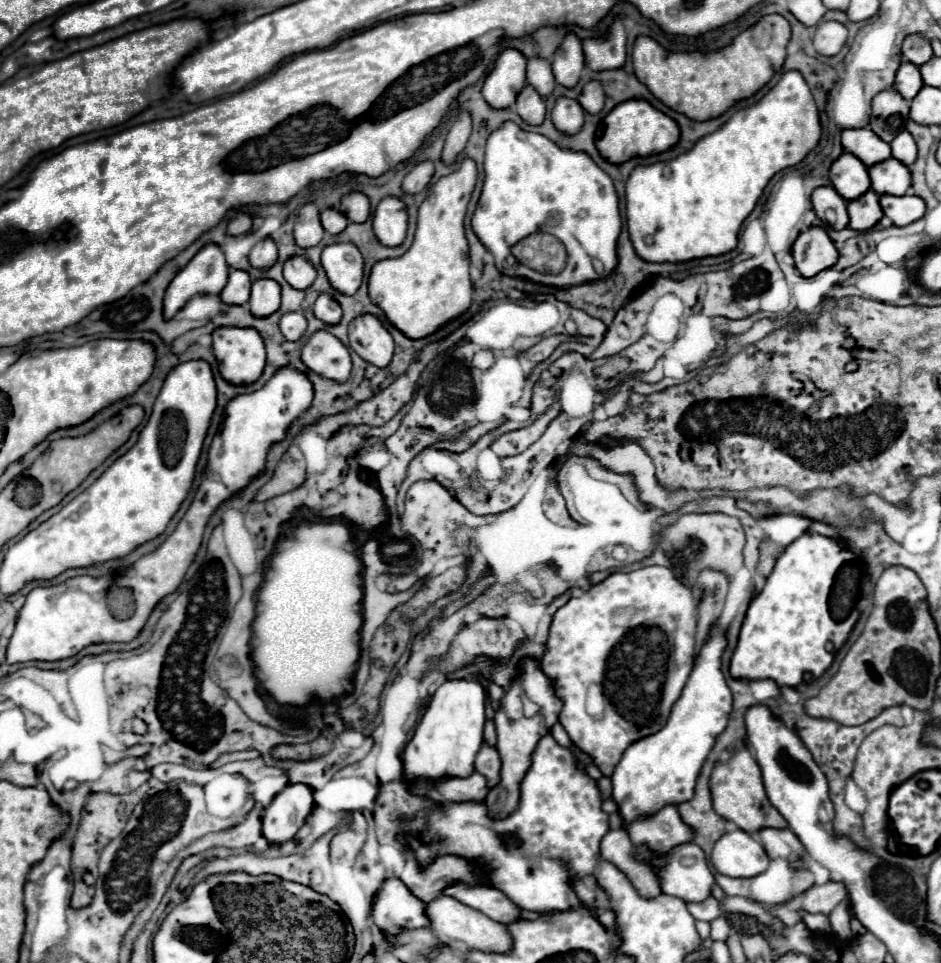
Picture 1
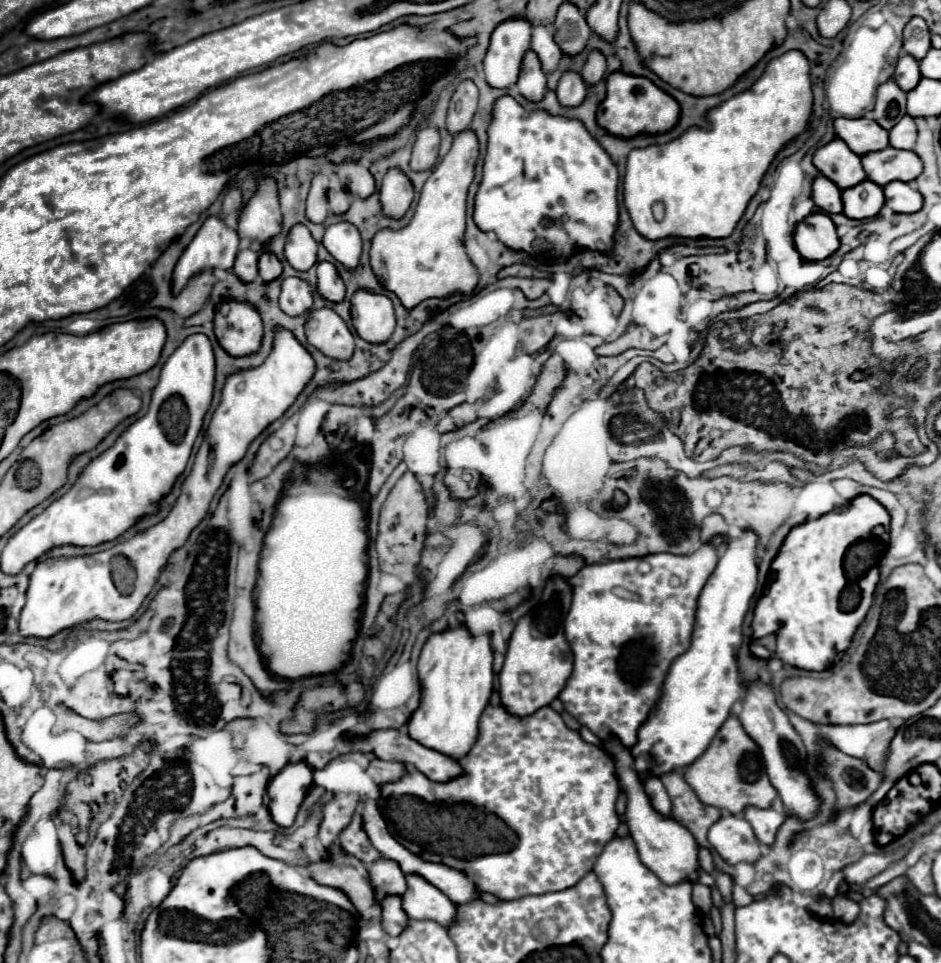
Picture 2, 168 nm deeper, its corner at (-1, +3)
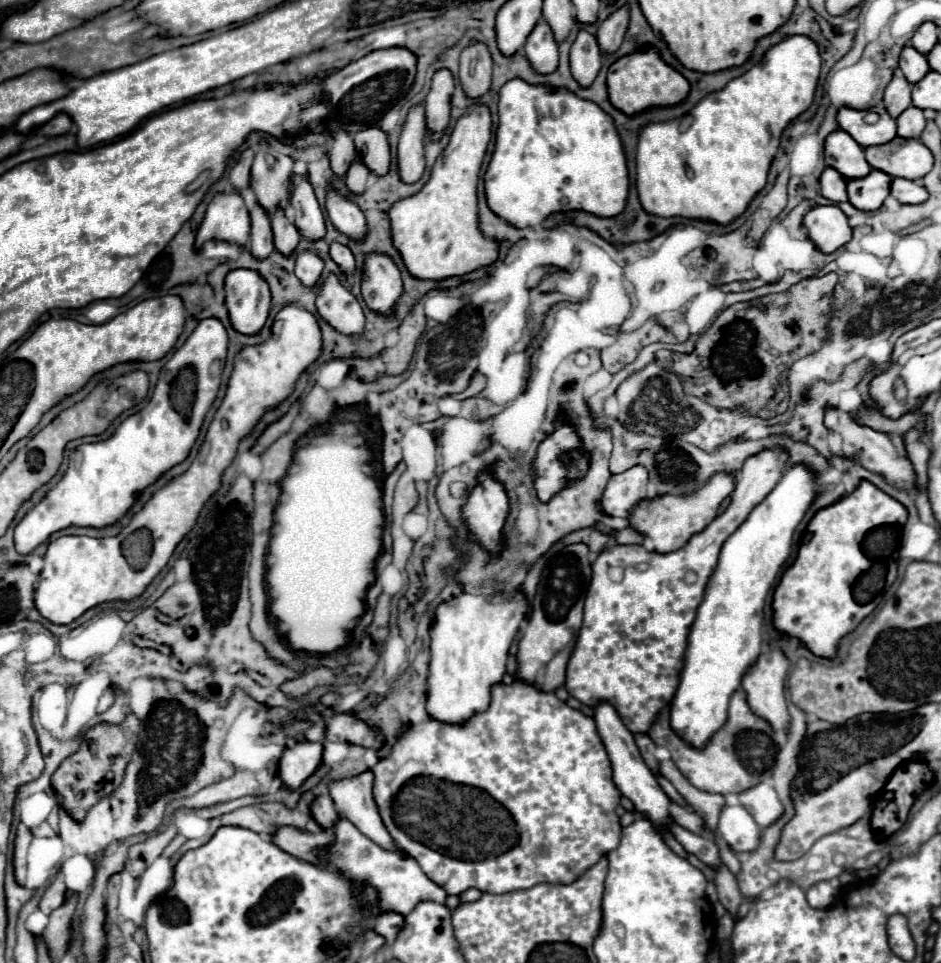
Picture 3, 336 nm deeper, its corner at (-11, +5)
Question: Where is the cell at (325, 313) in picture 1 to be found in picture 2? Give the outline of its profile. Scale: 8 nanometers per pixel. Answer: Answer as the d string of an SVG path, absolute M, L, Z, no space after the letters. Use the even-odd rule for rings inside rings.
M329 262L317 264L317 292L329 302L343 302L345 298L345 284Z

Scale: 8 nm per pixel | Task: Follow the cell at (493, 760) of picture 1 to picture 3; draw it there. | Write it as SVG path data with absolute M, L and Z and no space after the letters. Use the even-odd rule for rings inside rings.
M513 680L511 684L499 682L491 686L489 708L485 712L471 716L463 724L447 724L431 716L427 716L427 720L421 724L409 724L397 736L397 742L393 744L391 754L381 758L373 766L373 774L375 774L375 784L373 784L375 806L379 808L379 814L387 832L391 834L391 838L397 842L401 850L405 850L411 858L417 860L417 864L421 866L421 870L427 874L429 880L433 880L447 894L453 894L453 896L459 896L469 888L477 888L481 892L491 892L491 894L503 894L513 890L527 890L541 882L569 884L577 880L585 870L589 870L595 862L599 862L603 854L607 854L619 844L621 824L619 824L619 816L615 814L615 808L619 806L621 794L611 780L613 776L611 762L601 744L593 718L585 716L579 710L573 710L571 706L561 702L553 692L541 692L533 684L527 684L523 680Z

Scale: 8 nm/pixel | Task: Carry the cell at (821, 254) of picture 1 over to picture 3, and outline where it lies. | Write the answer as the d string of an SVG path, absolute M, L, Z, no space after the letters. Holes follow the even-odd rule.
M835 204L811 208L805 214L803 224L809 230L809 238L825 254L835 252L837 248L841 248L851 240L851 228L847 224L847 216Z

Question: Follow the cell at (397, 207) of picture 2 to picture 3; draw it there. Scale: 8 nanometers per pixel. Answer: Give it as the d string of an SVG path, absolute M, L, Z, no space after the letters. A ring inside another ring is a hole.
M415 104L409 108L399 136L399 174L405 182L417 182L425 170L423 146L427 136L429 132L425 124L425 104Z

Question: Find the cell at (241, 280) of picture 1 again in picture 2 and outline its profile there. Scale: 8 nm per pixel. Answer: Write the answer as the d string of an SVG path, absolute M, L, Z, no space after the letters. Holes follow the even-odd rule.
M243 250L237 254L233 272L241 278L241 282L253 282L253 278L257 278L257 258L259 256L253 250Z

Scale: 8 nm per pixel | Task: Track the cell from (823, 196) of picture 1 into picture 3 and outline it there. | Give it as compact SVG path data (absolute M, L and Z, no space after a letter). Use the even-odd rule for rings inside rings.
M825 168L821 174L821 194L831 202L847 202L847 182L835 172L835 168Z

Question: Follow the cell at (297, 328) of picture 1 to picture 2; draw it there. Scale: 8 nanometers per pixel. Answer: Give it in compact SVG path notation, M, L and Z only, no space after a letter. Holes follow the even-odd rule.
M285 278L281 286L279 306L281 310L285 310L285 314L293 314L293 318L309 312L313 306L309 284L299 278Z

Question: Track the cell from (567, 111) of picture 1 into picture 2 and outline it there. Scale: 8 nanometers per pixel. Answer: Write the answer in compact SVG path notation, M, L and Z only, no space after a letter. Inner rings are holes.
M565 72L557 86L557 100L561 106L579 106L587 96L587 84L575 72Z

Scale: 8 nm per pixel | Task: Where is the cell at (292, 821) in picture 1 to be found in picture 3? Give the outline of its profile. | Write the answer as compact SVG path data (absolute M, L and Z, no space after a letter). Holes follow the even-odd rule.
M295 742L281 754L277 774L285 786L297 790L321 764L323 746L319 742Z

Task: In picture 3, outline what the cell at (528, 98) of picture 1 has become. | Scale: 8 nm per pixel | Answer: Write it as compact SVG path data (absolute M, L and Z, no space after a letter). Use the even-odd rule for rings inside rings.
M539 20L537 26L533 28L533 32L527 36L525 42L525 54L529 58L529 62L533 64L533 68L541 74L549 74L557 68L557 42L553 38L551 26L545 20Z

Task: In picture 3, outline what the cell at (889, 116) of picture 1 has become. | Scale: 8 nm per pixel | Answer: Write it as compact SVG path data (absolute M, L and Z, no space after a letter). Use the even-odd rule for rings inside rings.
M895 74L893 80L889 82L889 86L885 88L885 108L887 112L897 118L903 110L907 110L911 106L911 84L905 80L905 76Z

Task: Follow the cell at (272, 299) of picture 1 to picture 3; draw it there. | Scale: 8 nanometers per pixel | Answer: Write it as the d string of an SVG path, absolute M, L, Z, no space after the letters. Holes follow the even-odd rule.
M277 206L277 208L275 208L275 212L271 214L271 224L273 224L275 248L277 248L281 254L289 256L289 254L295 250L297 242L301 240L301 232L297 230L297 226L295 226L293 222L287 220L283 206Z

